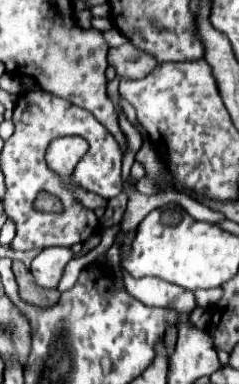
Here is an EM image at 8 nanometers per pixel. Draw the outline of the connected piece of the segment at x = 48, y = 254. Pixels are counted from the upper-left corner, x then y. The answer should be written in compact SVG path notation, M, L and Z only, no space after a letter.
M49 247L43 249L31 263L31 273L41 287L57 287L59 277L65 269L65 265L73 259L71 247Z

